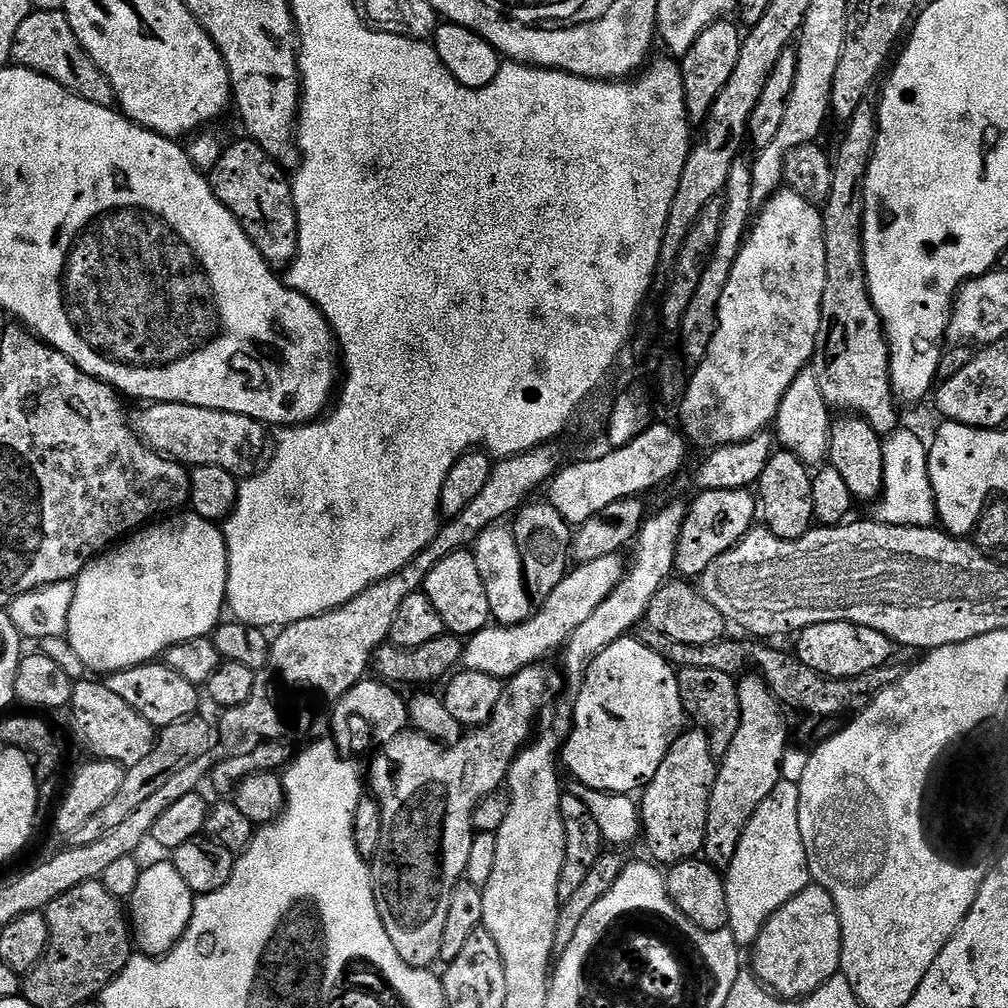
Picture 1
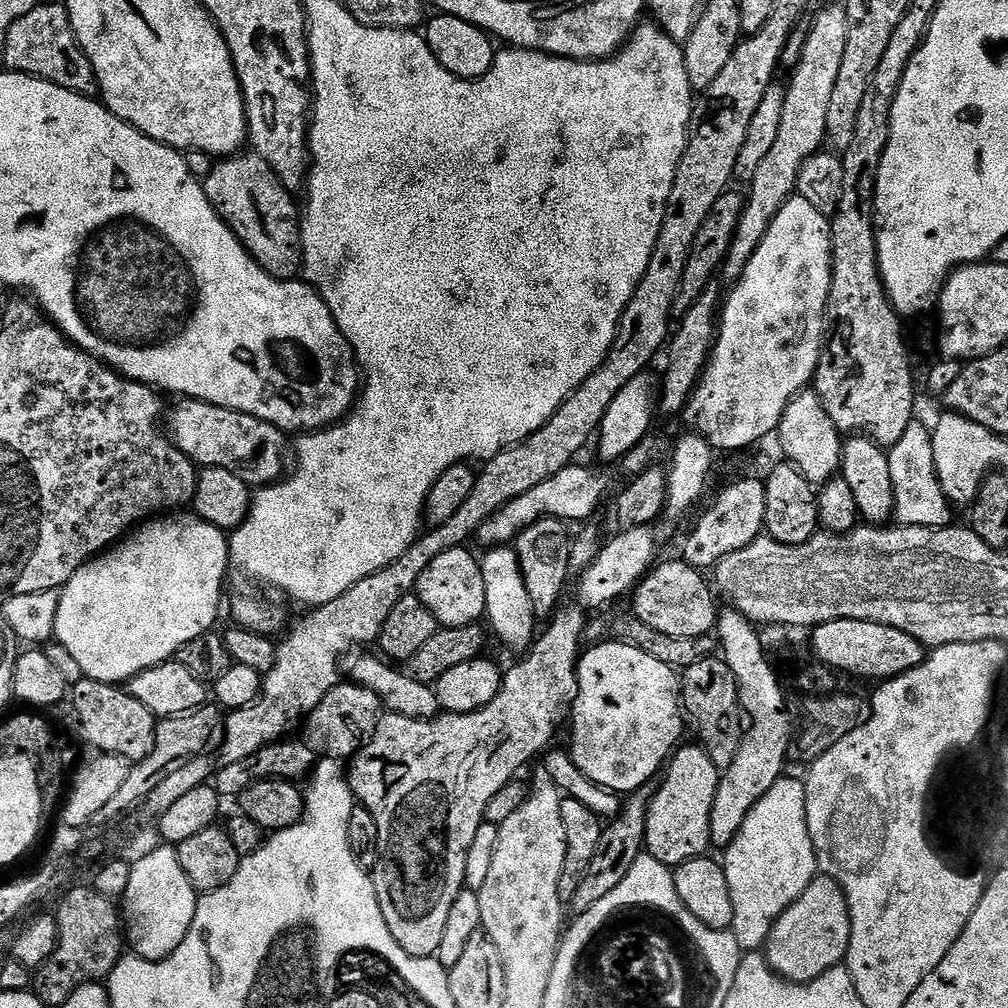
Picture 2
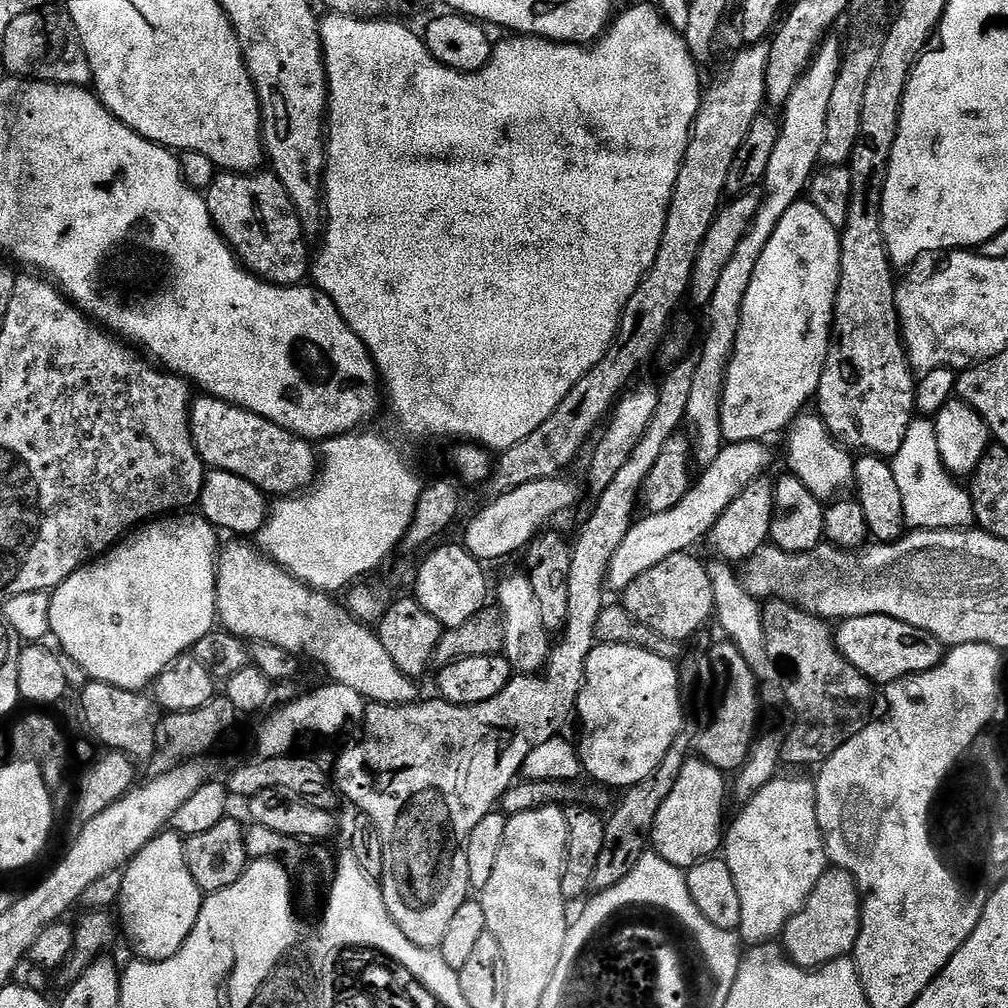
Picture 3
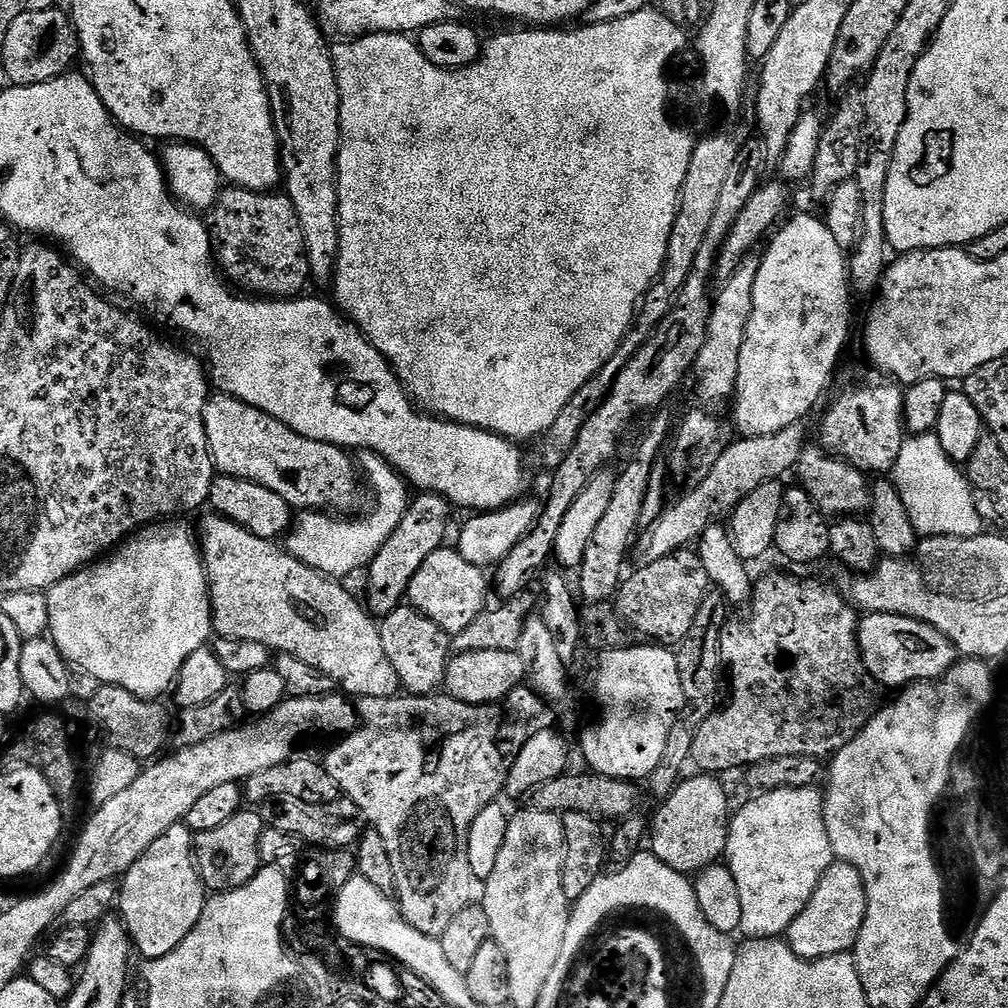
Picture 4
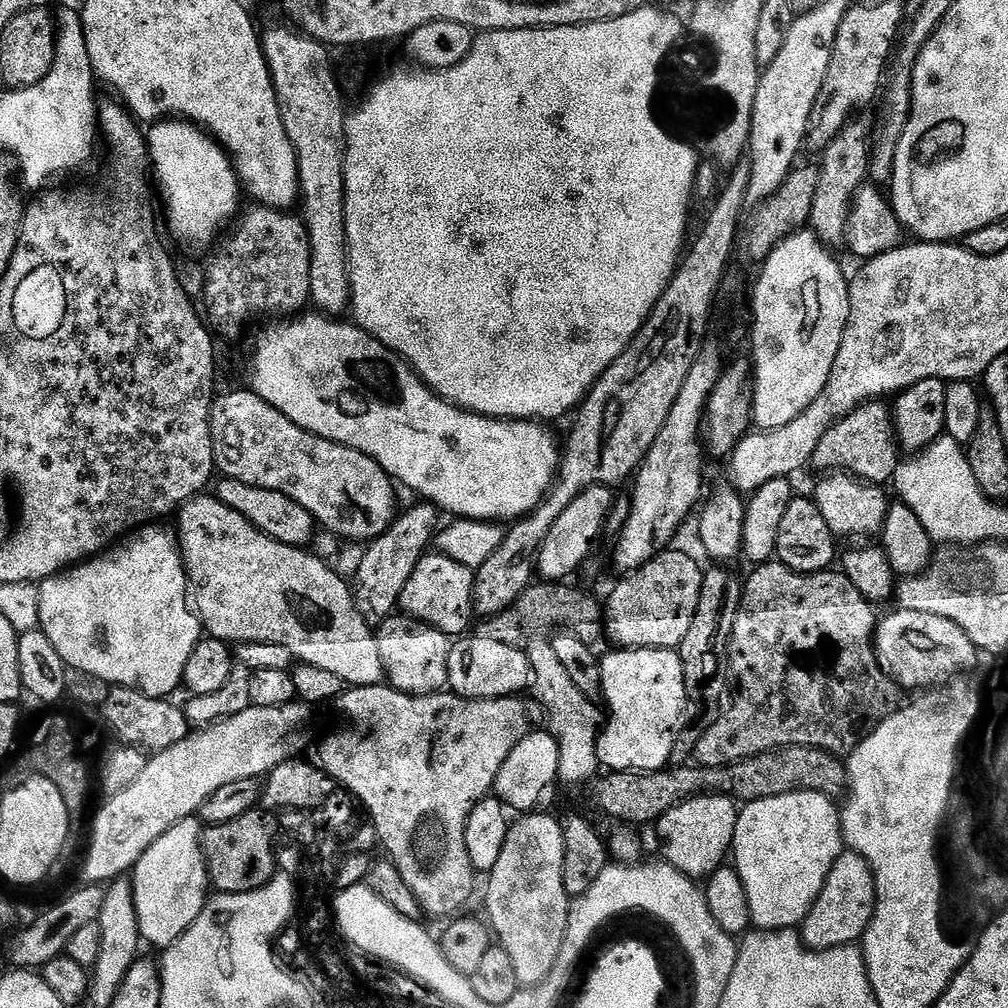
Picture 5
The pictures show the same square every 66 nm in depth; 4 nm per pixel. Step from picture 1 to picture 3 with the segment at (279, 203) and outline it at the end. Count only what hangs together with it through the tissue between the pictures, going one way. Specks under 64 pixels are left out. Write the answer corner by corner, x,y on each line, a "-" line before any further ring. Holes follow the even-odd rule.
217,171
212,177
212,184
206,189
206,199
216,229
248,271
269,284
279,284
281,288
300,286
309,279
310,240
304,235
298,210
294,202
290,202
286,186
282,186
275,172

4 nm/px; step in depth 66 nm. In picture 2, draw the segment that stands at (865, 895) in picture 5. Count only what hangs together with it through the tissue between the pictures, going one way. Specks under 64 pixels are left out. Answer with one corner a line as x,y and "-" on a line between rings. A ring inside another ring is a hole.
817,874
810,882
810,886
806,886
803,894
774,922
766,945
768,965
781,978
792,984
808,984
814,978
826,974
826,970
839,968
845,963
850,946
851,925
852,919
846,902
846,894
840,883
832,876

